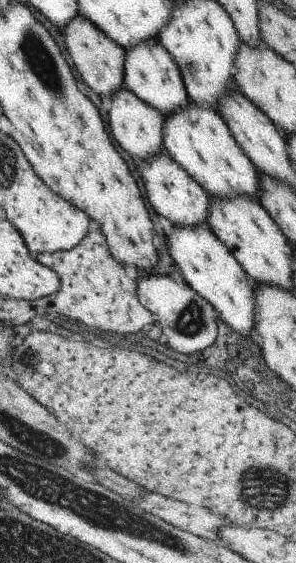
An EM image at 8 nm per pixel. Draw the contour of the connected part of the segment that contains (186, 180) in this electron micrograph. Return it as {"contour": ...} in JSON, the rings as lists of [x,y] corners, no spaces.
{"contour":[[[165,151],[157,152],[141,163],[141,183],[145,187],[151,207],[168,219],[173,226],[205,225],[208,210],[208,193],[189,174],[169,157]]]}

